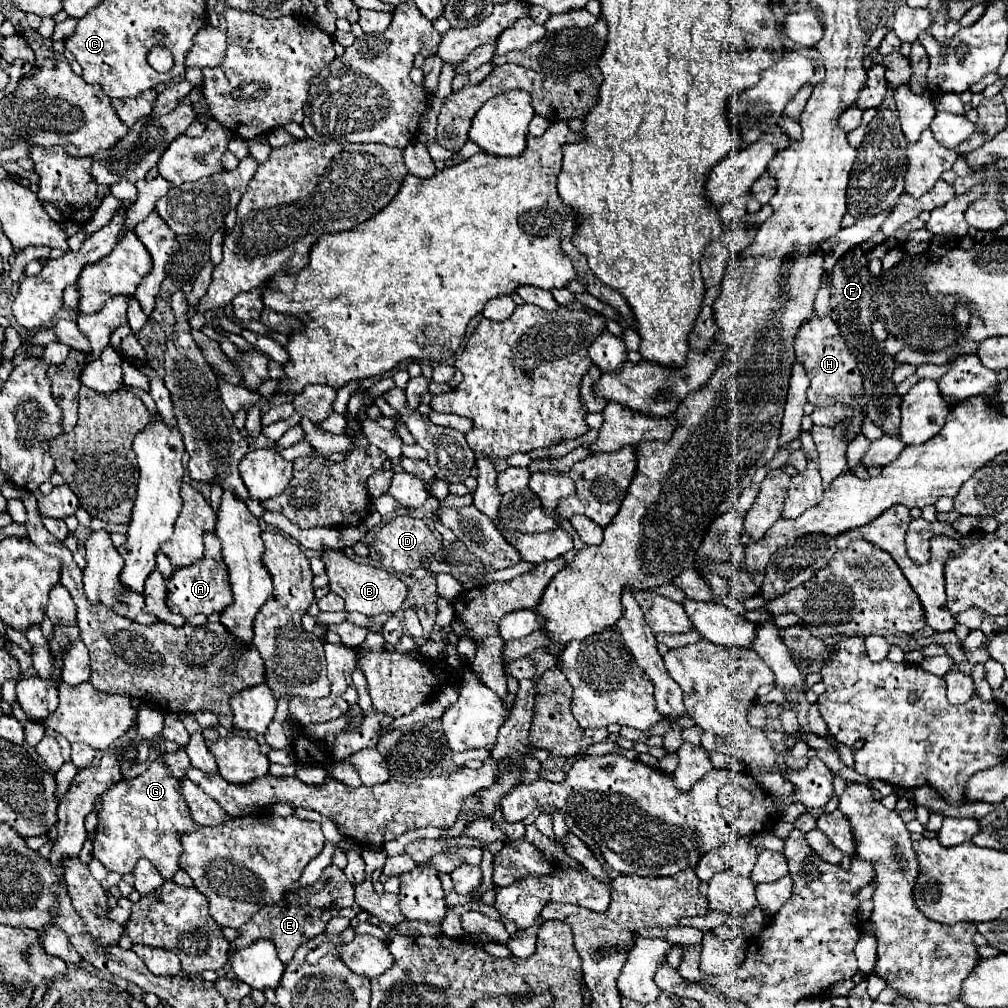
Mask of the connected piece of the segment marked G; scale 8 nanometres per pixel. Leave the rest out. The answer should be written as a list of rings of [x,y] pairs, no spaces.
[[[163,734],[153,738],[157,756],[143,774],[113,784],[101,798],[93,840],[93,858],[97,858],[109,872],[117,872],[121,876],[131,874],[135,862],[139,858],[147,858],[159,870],[163,880],[171,880],[181,868],[181,834],[191,834],[191,830],[197,830],[185,798],[181,798],[181,780],[169,774],[165,754],[157,748],[157,744],[163,740]]]

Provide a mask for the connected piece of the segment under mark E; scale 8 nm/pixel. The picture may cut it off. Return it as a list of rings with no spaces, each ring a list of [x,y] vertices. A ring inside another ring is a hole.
[[[329,864],[313,886],[305,886],[301,890],[287,892],[281,902],[277,902],[273,906],[263,906],[245,926],[239,928],[239,938],[235,942],[231,942],[231,950],[239,950],[259,938],[267,938],[267,940],[273,940],[273,944],[279,952],[279,960],[283,964],[287,964],[293,958],[293,952],[297,950],[297,946],[301,946],[303,942],[325,932],[327,922],[333,916],[337,916],[341,908],[347,908],[353,904],[355,904],[353,884],[345,878],[343,870]]]

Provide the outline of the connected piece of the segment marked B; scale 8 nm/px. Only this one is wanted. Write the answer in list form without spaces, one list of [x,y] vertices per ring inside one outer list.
[[[321,550],[321,560],[325,562],[325,572],[329,576],[329,588],[337,592],[345,600],[347,612],[361,612],[365,616],[377,616],[381,612],[397,612],[405,598],[407,598],[407,586],[387,570],[381,570],[371,564],[359,564],[351,560],[343,550]]]

